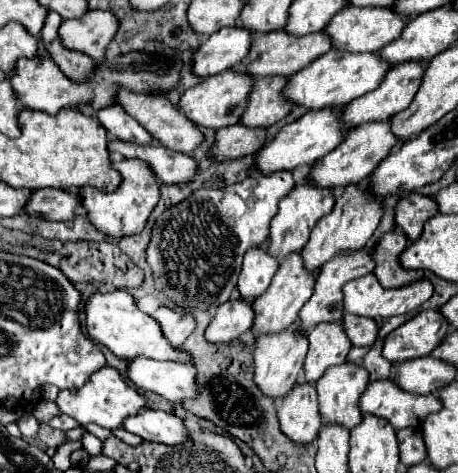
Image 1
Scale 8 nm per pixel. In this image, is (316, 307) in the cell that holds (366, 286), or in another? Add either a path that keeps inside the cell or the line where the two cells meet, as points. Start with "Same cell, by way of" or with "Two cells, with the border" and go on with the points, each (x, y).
Two cells, with the border (345, 312), (343, 308), (344, 292), (342, 291), (344, 285), (358, 277), (374, 272)

